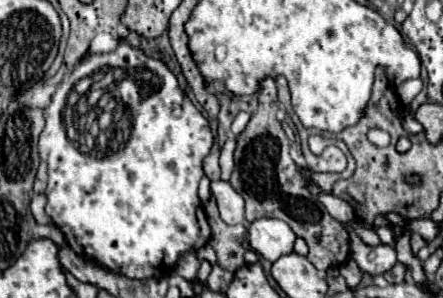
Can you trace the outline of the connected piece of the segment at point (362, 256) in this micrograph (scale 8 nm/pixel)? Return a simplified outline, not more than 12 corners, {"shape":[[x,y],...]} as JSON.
{"shape":[[348,221],[350,257],[370,277],[396,265],[390,245],[368,247]]}

